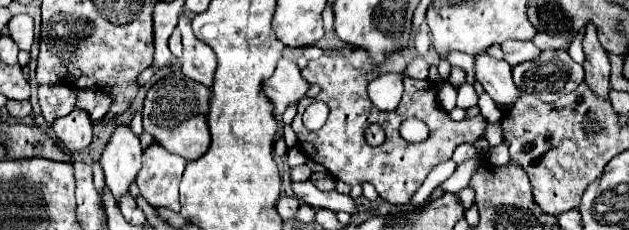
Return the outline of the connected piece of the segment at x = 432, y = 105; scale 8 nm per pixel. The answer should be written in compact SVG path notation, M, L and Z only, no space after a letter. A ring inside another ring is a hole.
M355 49L349 57L339 55L323 55L321 59L309 61L309 65L301 71L303 77L309 83L319 85L323 91L313 99L303 99L297 105L297 115L293 119L293 131L297 133L297 143L301 151L313 159L315 163L321 163L327 167L327 171L345 181L347 185L357 185L363 181L373 183L381 199L387 199L395 205L405 205L411 195L423 185L425 177L431 173L431 169L447 159L451 159L453 151L461 143L475 143L483 139L487 121L483 115L477 115L473 119L453 121L447 111L437 101L437 85L429 79L405 79L405 93L397 109L393 111L381 111L375 109L367 95L367 85L383 75L383 73L403 73L407 61L403 53L389 53L383 63L375 63L371 55L365 49ZM313 101L323 101L329 107L327 123L319 131L307 131L301 125L301 115L307 105ZM409 119L421 119L429 127L429 137L423 143L409 143L399 135L399 125ZM377 123L385 129L385 143L379 147L371 147L365 143L363 131L367 125Z

